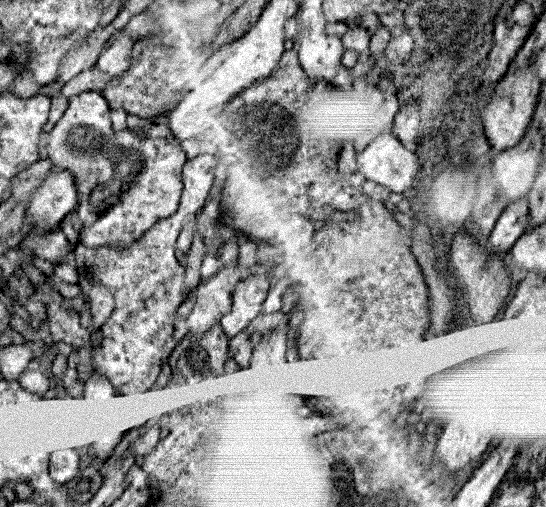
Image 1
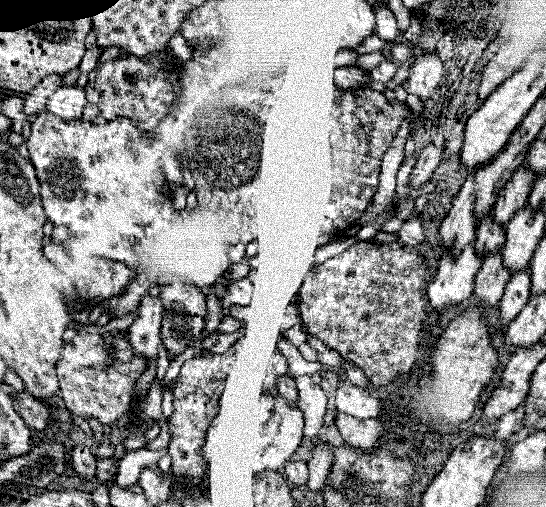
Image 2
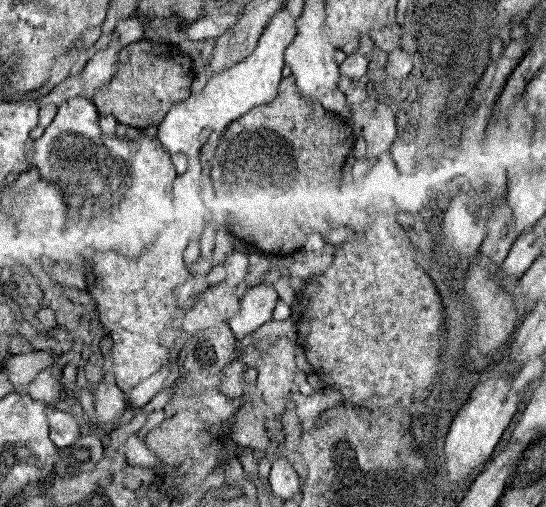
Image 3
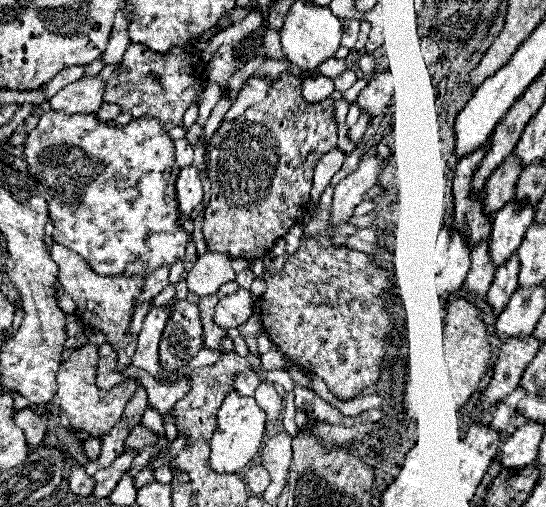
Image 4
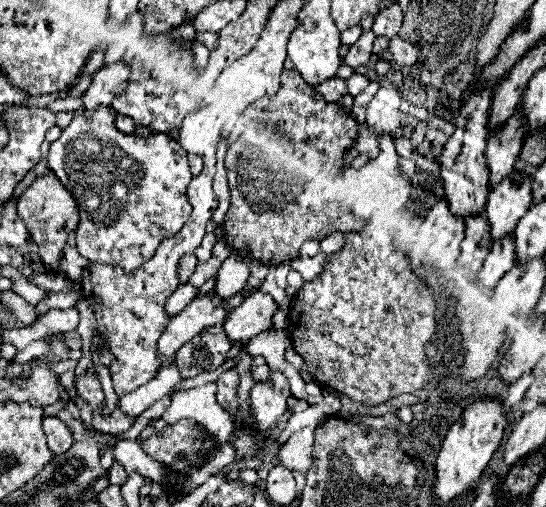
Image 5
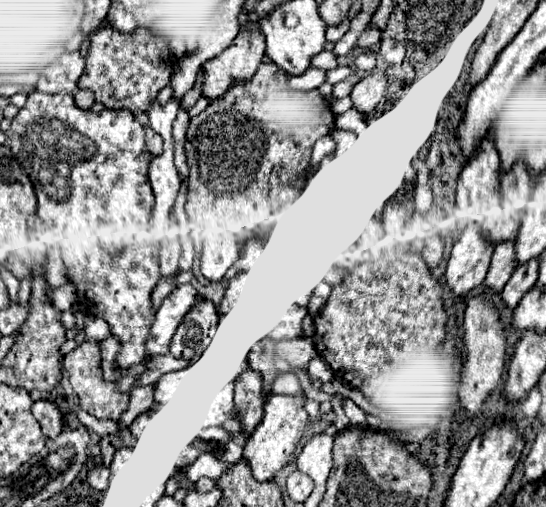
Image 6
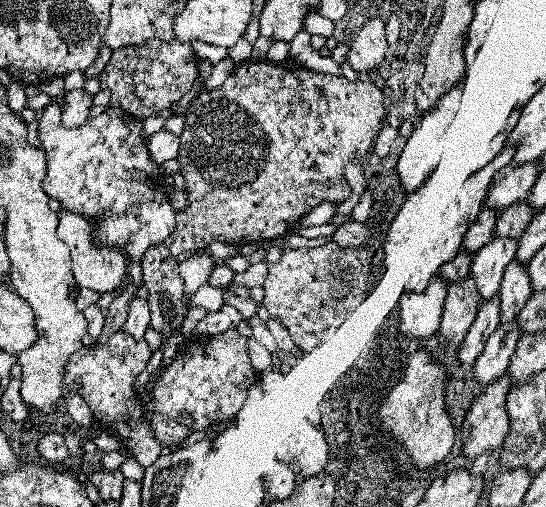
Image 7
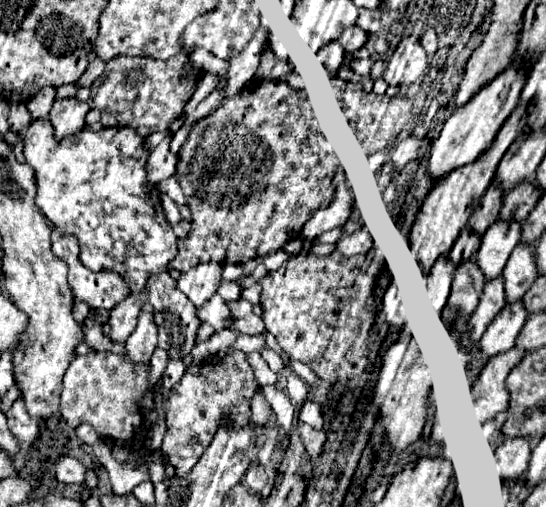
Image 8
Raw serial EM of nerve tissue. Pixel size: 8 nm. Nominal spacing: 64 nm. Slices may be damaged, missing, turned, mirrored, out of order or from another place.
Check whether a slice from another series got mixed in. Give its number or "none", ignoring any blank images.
none

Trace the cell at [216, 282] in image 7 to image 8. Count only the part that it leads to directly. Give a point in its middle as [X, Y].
[231, 291]

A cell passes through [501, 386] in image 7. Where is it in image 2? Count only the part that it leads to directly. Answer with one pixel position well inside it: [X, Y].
[513, 389]

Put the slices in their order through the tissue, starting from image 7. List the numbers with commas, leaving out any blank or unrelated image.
7, 8, 2, 4, 6, 5, 3, 1

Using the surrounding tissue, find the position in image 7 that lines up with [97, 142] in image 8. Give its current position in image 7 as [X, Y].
[107, 124]

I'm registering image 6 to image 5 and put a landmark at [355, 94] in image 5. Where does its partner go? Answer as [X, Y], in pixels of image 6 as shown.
[335, 90]

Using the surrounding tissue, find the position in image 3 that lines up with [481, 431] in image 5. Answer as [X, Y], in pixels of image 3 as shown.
[484, 424]

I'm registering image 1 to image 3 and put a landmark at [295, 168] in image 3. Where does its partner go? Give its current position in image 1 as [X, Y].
[296, 138]

